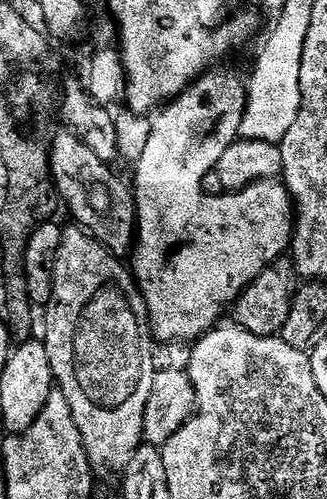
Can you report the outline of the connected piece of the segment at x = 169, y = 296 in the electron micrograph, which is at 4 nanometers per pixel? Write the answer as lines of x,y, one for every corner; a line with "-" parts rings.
211,69
194,80
189,89
177,99
171,99
153,116
155,119
148,130
158,131
158,135
149,137
143,156
133,168
132,190
137,214
132,272
147,305
149,330
155,340
163,339
162,343
166,345
197,341
206,332
214,330
221,320
218,318
222,315
222,307
229,308
260,272
281,260
293,237
294,200
282,181
265,179
243,191
220,196
206,195
202,191
205,174
217,168
228,145
240,138
246,112
247,84
243,76
241,79
234,71
218,70

